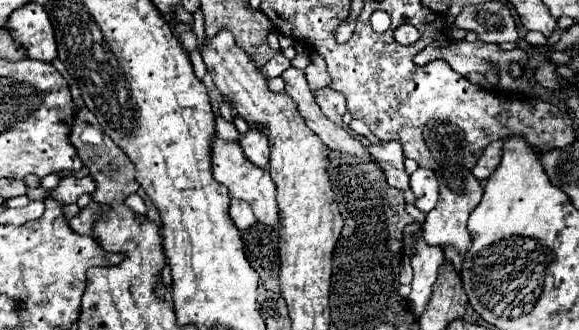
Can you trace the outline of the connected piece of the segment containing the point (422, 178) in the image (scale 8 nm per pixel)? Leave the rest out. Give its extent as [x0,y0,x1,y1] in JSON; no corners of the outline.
[411,168,439,212]

